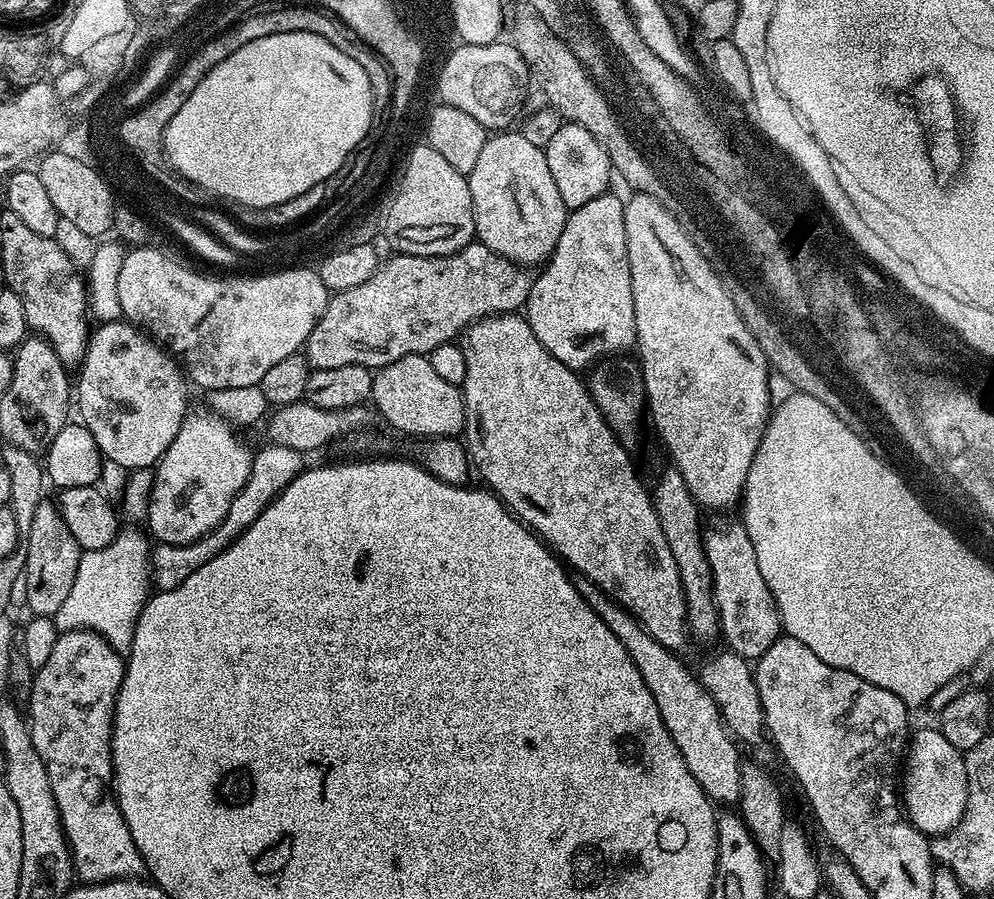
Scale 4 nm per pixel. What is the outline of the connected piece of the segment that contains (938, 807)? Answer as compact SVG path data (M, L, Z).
M937 727L911 735L902 766L902 806L908 820L924 835L944 835L960 824L968 801L964 757Z

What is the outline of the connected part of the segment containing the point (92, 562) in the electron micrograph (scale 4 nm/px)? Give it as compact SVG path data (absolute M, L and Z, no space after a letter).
M123 527L110 546L81 553L73 589L53 616L59 633L90 629L106 638L117 653L127 656L133 648L134 630L140 612L152 590L152 550L148 544L149 537L141 532Z

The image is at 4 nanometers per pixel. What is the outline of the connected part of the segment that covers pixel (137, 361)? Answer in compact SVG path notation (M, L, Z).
M124 320L106 322L89 335L87 353L80 364L80 378L76 381L76 407L81 423L94 435L104 458L115 460L129 472L151 469L159 463L170 442L177 437L188 415L189 381L176 358L157 344L139 327Z

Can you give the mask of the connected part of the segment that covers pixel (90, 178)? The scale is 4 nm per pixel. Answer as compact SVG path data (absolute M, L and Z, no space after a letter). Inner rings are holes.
M57 150L41 155L39 160L38 171L42 178L42 186L46 189L50 202L54 202L54 210L60 218L74 222L79 230L93 238L103 237L100 236L103 232L113 231L112 219L115 216L118 200L112 197L112 188L104 176L94 174L85 168L84 163L77 163L76 159Z

